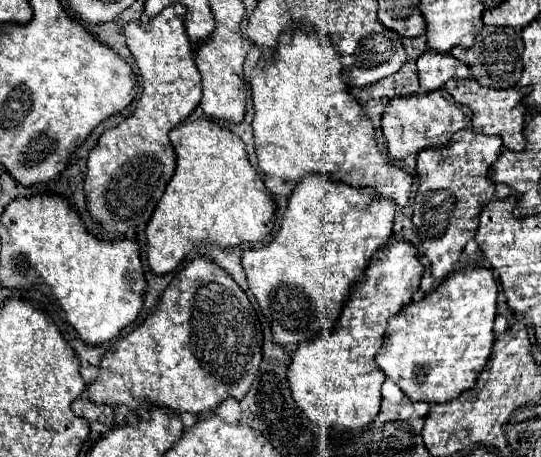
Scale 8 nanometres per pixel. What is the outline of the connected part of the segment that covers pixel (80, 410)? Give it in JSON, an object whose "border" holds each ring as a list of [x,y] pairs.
{"border":[[[80,397],[72,403],[72,411],[76,417],[82,417],[86,419],[88,423],[94,423],[94,421],[102,421],[102,423],[110,423],[112,417],[114,417],[114,409],[112,407],[106,407],[106,405],[96,405],[92,401],[88,401],[86,397]]]}

